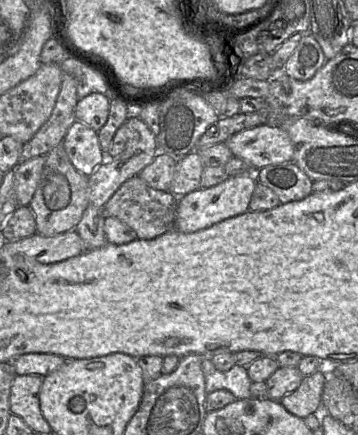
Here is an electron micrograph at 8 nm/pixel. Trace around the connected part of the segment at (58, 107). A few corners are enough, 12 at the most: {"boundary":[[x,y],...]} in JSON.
{"boundary":[[62,74],[52,114],[23,144],[20,161],[47,155],[76,121],[76,79]]}

